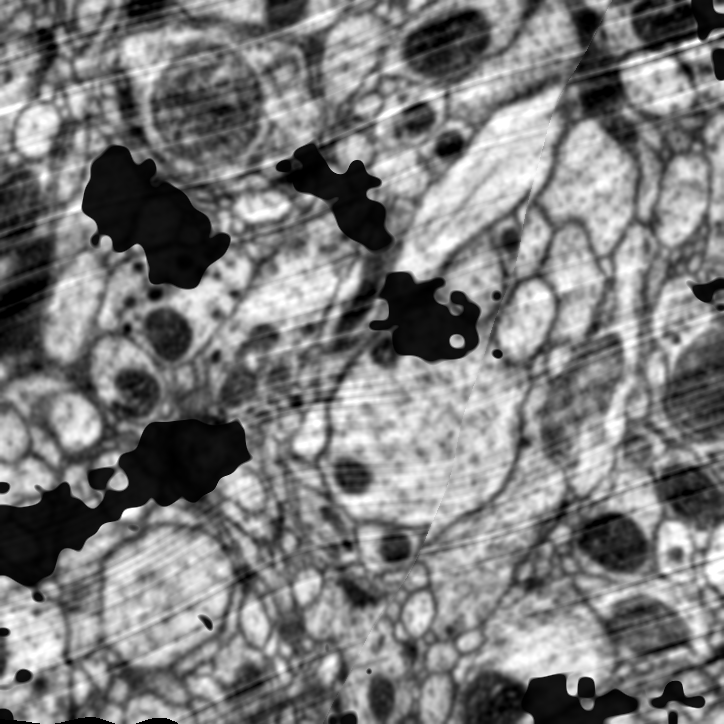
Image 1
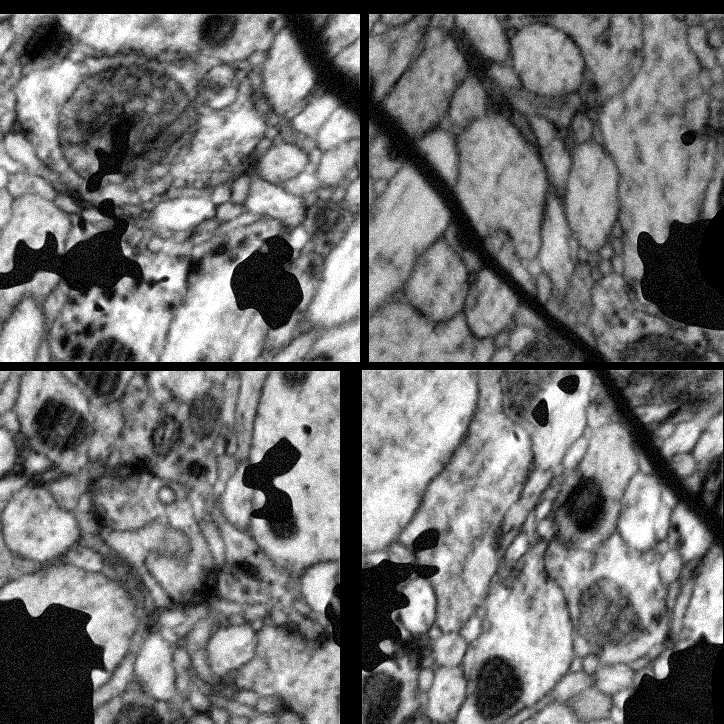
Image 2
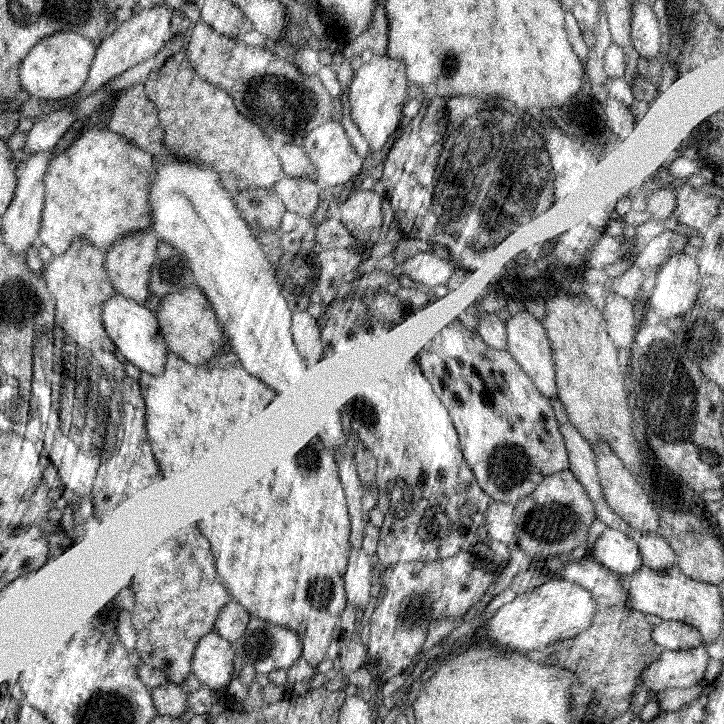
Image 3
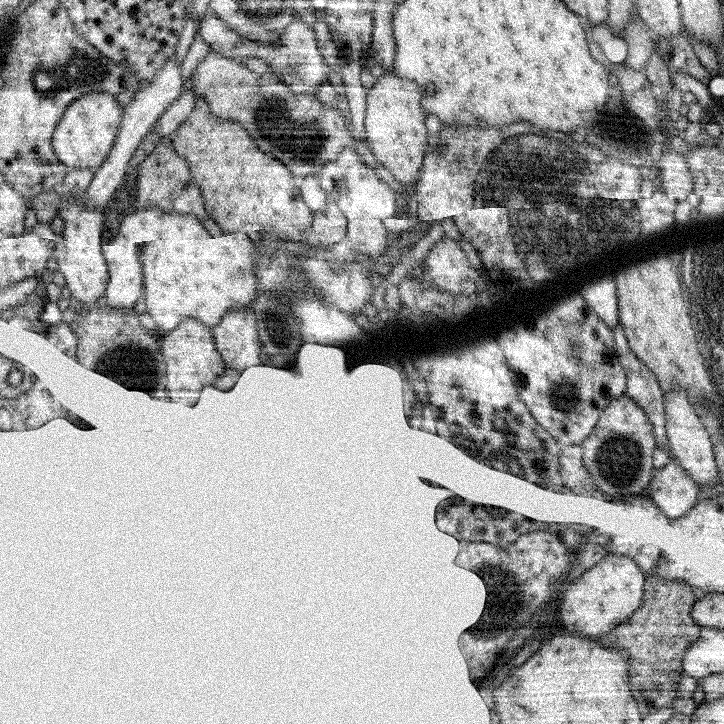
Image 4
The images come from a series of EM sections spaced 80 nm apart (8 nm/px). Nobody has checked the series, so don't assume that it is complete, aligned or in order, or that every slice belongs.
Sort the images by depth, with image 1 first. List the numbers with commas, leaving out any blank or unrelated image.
1, 2, 3, 4

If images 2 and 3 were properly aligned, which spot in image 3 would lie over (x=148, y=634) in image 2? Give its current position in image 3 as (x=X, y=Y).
(x=404, y=715)

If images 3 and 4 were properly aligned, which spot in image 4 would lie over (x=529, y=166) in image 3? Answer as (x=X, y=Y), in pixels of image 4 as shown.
(x=571, y=188)

